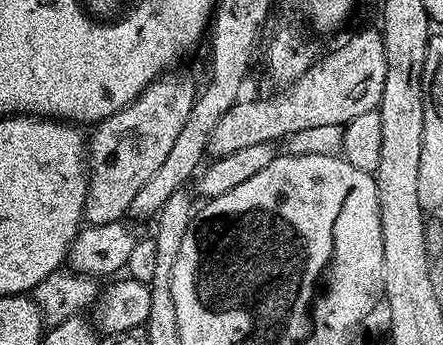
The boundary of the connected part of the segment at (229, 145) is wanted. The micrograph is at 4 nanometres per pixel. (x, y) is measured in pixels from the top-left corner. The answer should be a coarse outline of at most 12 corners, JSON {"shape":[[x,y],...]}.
{"shape":[[380,29],[325,55],[281,99],[238,100],[213,158],[345,127],[387,84]]}

